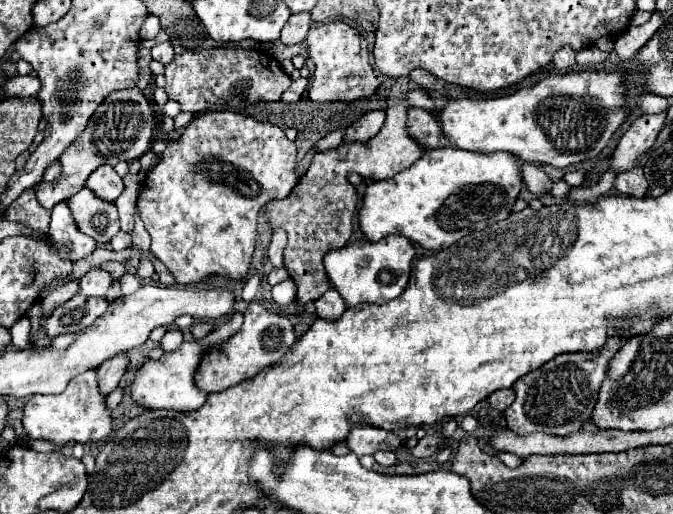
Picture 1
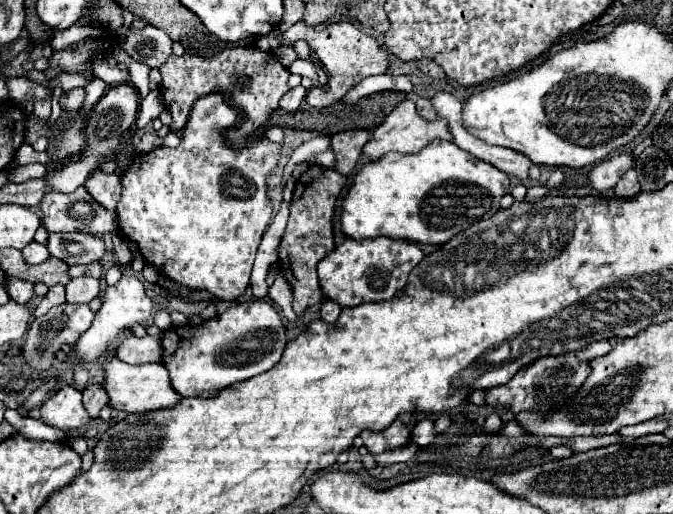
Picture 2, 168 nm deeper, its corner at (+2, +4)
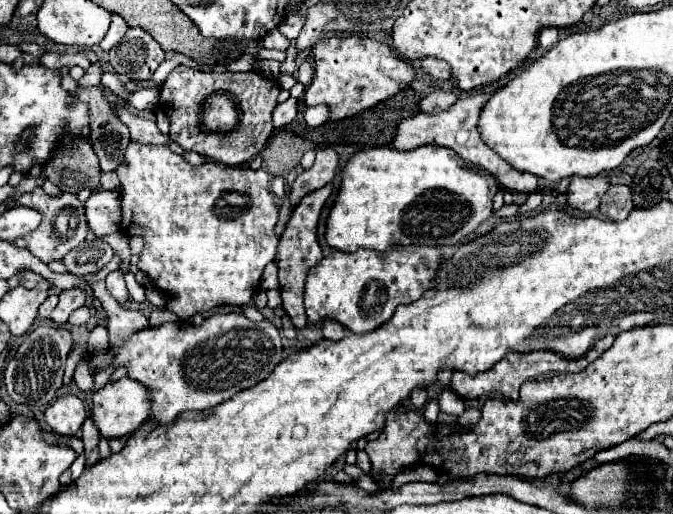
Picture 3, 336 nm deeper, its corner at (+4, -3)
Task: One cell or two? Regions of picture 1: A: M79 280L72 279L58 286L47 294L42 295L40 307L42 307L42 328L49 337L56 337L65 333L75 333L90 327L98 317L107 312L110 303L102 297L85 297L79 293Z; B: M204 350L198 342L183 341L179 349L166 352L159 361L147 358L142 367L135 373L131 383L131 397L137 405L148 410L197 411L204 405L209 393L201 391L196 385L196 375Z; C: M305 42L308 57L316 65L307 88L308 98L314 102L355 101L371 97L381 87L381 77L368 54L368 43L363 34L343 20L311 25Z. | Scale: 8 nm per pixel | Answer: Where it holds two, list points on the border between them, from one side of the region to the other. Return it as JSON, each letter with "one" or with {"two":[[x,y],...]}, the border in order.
{"A":{"two":[[78,292],[60,304],[43,320]]},"B":"one","C":"one"}

